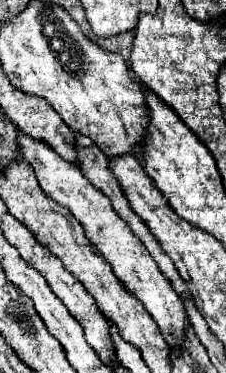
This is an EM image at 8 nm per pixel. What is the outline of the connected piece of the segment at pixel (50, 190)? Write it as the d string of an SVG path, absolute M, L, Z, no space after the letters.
M18 131L18 149L22 151L22 157L32 165L42 191L50 199L66 207L82 223L86 237L98 247L102 257L112 265L116 277L126 285L126 289L132 291L142 301L146 311L160 327L166 343L170 347L178 347L184 339L184 327L188 325L182 301L172 289L170 281L158 269L156 261L146 251L144 243L132 233L128 223L122 221L118 213L112 209L110 199L82 175L78 165L66 163L66 159L62 159L52 147L46 147L46 143L38 143L38 139L30 139L30 135L22 135L22 131Z

